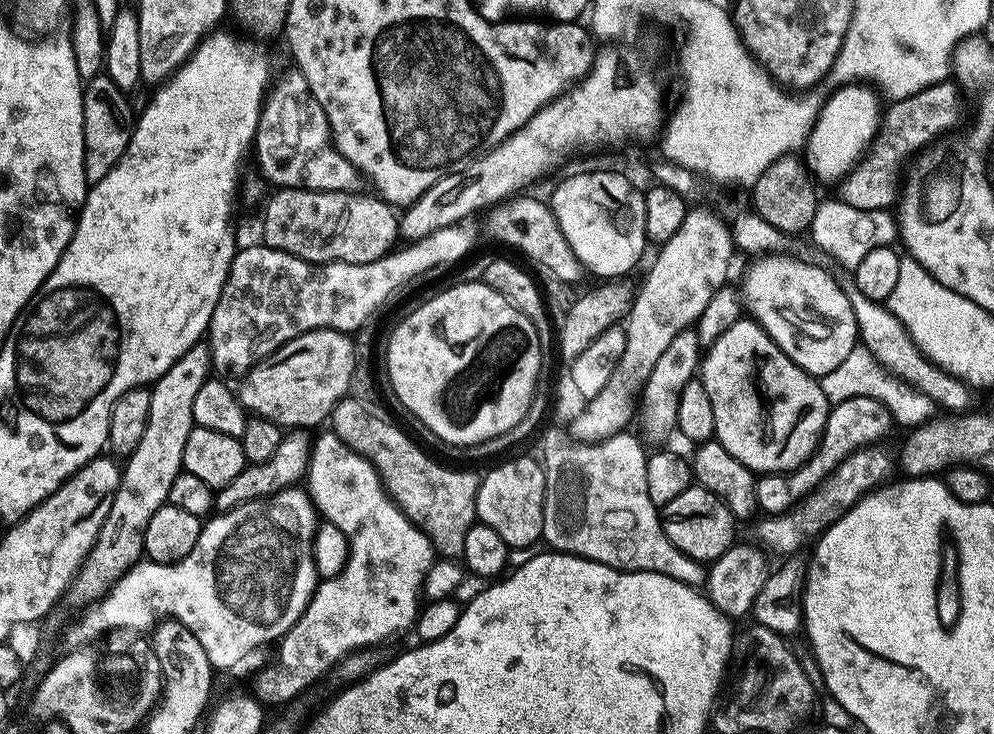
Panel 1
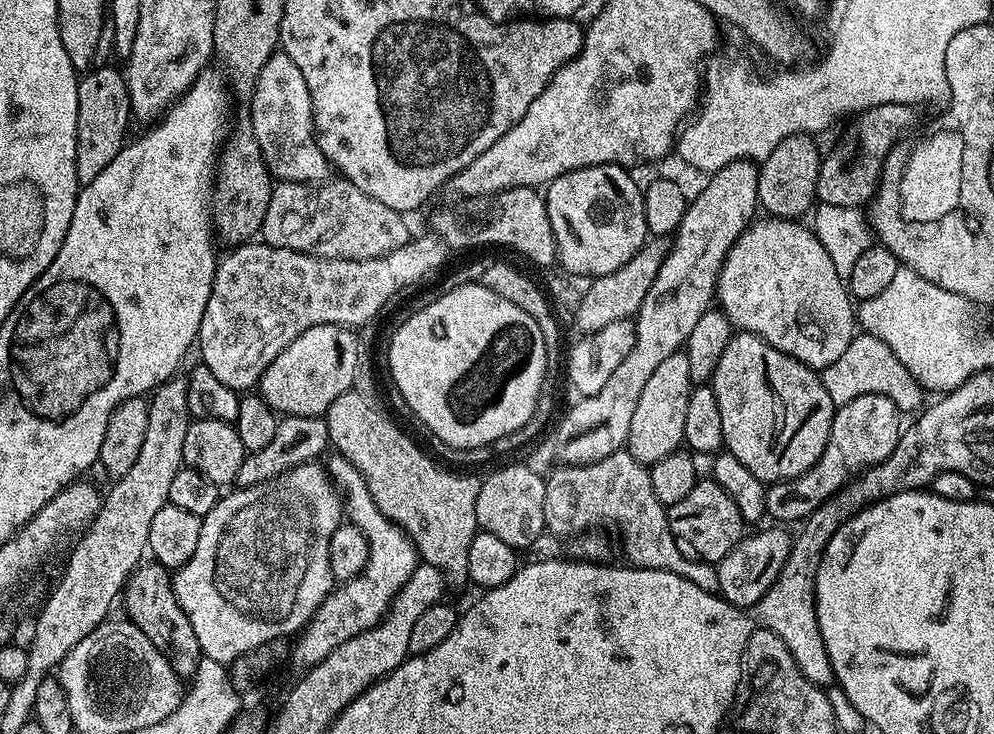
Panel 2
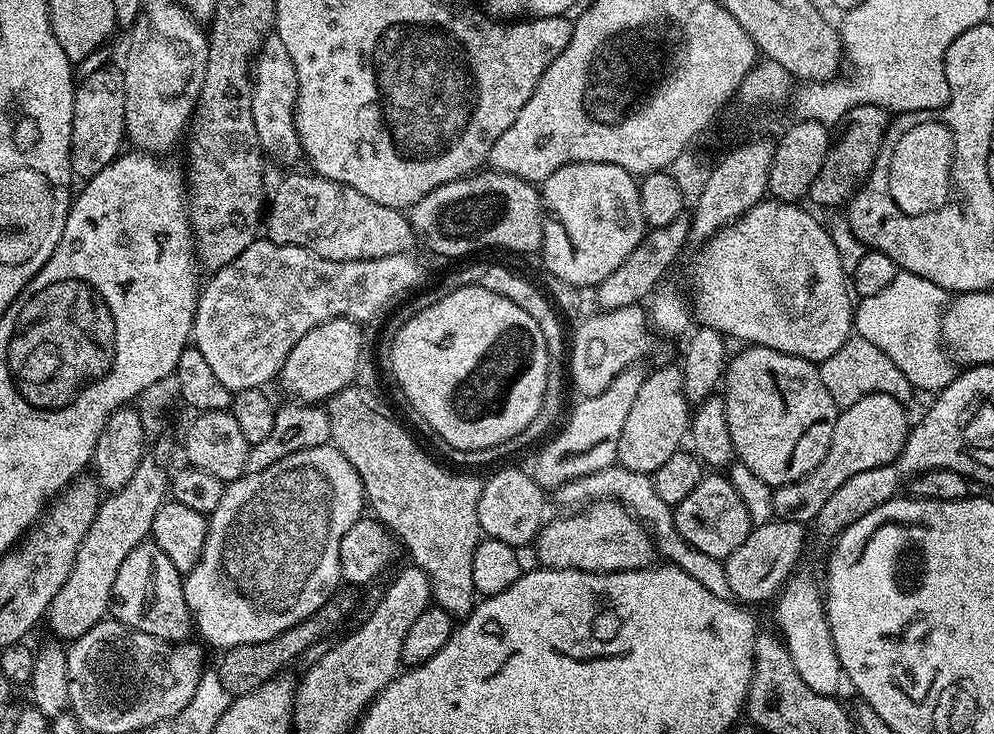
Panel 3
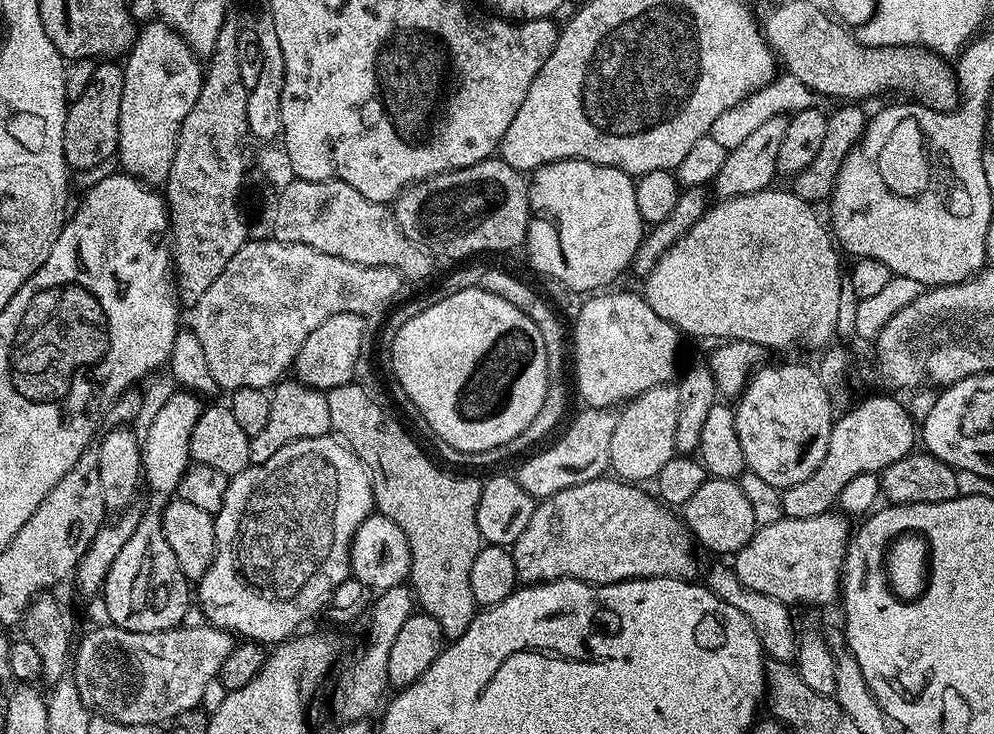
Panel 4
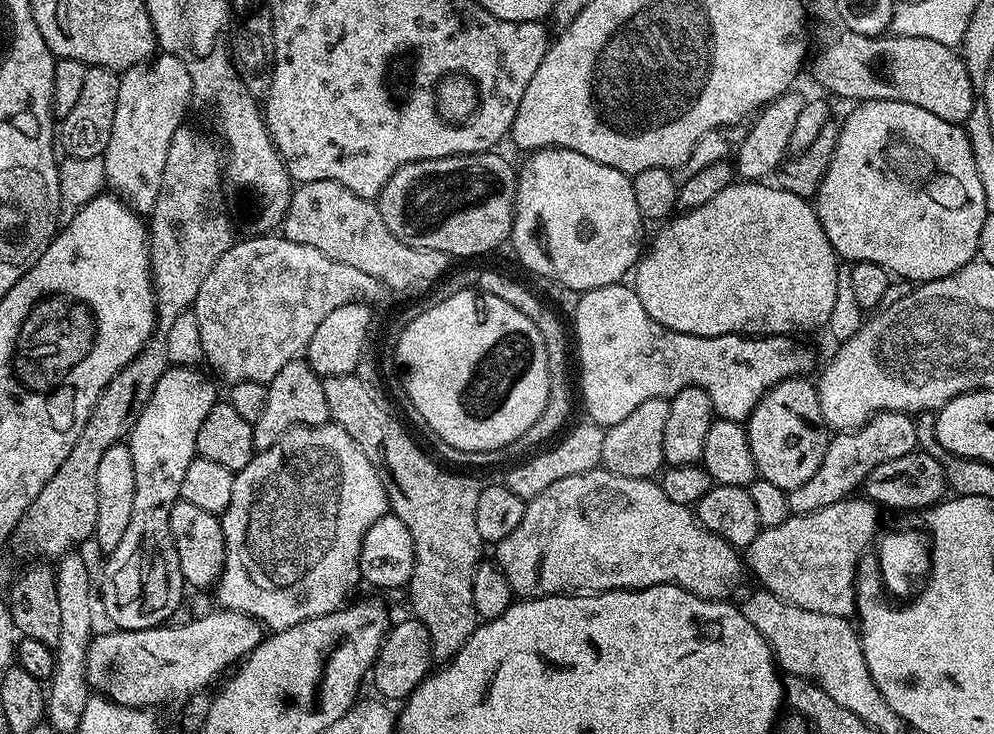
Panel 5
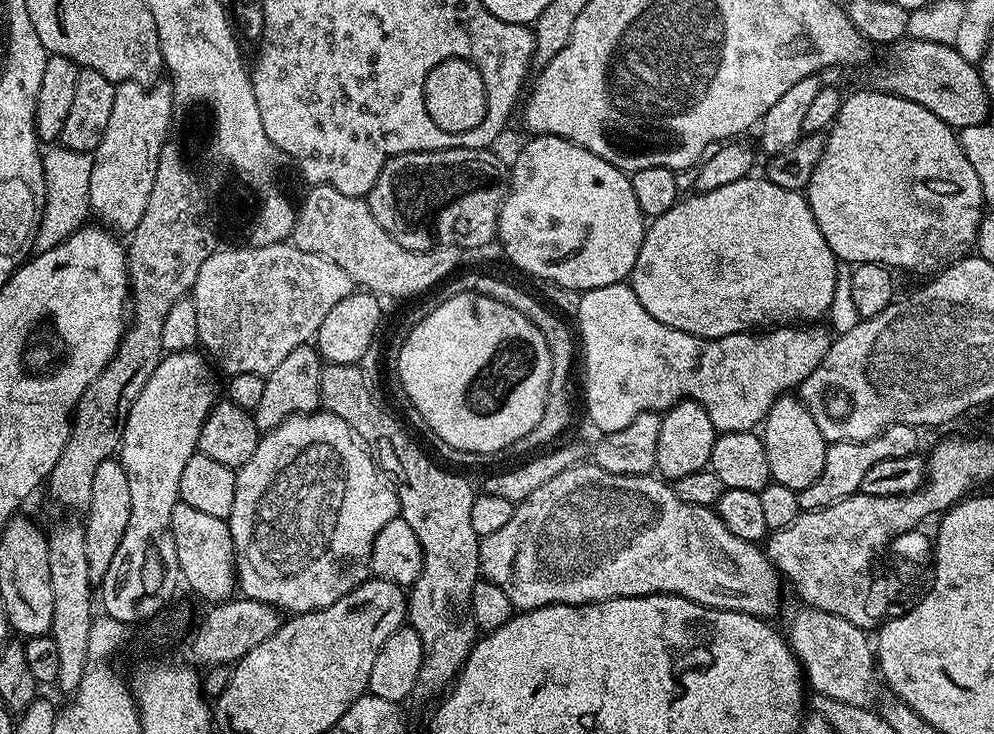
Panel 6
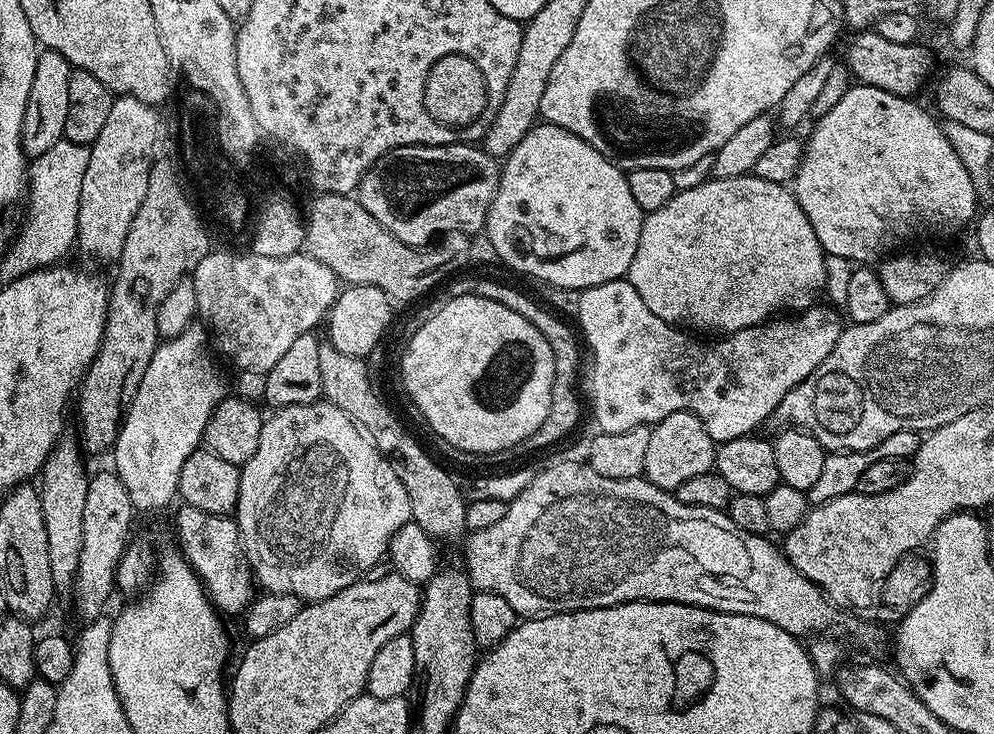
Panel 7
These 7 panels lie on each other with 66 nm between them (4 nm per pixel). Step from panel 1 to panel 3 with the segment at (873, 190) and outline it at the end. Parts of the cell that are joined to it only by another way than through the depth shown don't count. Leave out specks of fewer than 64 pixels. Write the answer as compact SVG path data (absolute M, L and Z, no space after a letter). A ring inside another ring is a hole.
M873 104L851 108L846 117L846 123L839 129L841 130L840 137L837 140L835 137L829 143L826 162L822 162L822 170L818 170L818 178L814 178L814 182L811 183L807 199L813 200L820 208L836 208L839 204L840 207L847 205L870 174L878 150L882 146L884 129L889 123L890 113L887 108L879 108Z

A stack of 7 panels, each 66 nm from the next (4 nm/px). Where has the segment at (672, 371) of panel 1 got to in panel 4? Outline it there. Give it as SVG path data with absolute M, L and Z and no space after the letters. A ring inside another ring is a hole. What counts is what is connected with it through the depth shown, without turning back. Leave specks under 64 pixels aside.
M673 385L652 387L629 401L617 415L613 439L610 441L609 469L627 483L653 481L660 469L676 454L678 416L679 392Z

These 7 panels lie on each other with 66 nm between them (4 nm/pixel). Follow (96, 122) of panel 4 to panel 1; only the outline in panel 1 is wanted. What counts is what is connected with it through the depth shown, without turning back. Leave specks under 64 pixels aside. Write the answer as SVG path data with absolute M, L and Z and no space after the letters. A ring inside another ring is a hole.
M105 74L95 76L83 85L82 126L84 127L84 173L89 185L94 185L126 154L126 146L132 137L134 111L128 105L126 92L120 89Z

